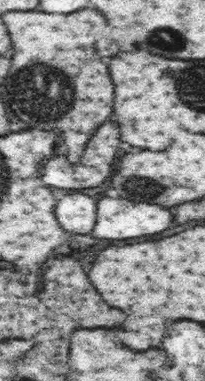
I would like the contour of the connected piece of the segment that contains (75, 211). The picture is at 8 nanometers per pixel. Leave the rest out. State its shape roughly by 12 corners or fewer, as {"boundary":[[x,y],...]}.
{"boundary":[[66,194],[56,204],[60,226],[88,234],[96,222],[96,200]]}

